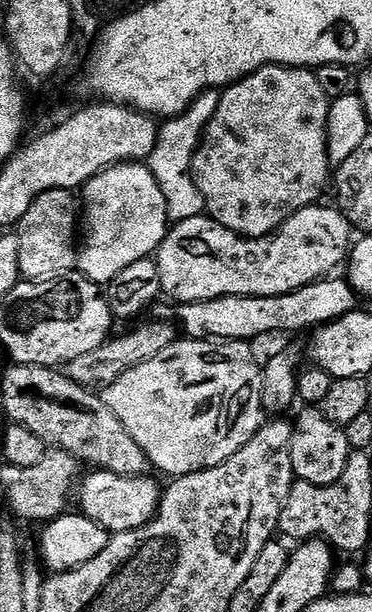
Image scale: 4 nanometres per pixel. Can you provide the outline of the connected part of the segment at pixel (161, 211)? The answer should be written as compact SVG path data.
M144 164L112 165L83 186L83 244L77 269L89 280L111 283L124 269L152 258L170 224L169 208L155 175Z

